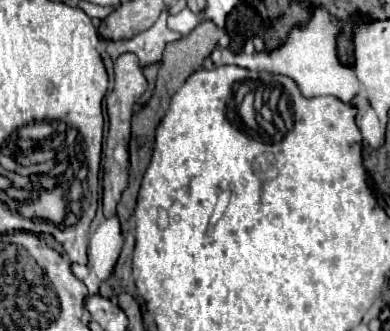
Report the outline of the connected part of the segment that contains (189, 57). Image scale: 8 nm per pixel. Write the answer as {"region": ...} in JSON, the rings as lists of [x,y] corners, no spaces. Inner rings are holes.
{"region":[[[202,21],[194,27],[194,31],[188,35],[188,37],[182,37],[174,43],[168,43],[168,47],[164,49],[164,57],[160,61],[160,69],[158,69],[158,79],[156,79],[156,91],[152,95],[152,99],[142,107],[142,111],[138,113],[138,119],[134,119],[134,129],[132,131],[142,131],[148,135],[148,139],[152,141],[154,139],[154,133],[150,129],[154,129],[158,125],[158,121],[162,119],[164,115],[164,109],[166,109],[166,101],[180,89],[180,85],[184,83],[184,79],[188,75],[192,75],[192,71],[200,69],[202,67],[202,61],[212,53],[212,49],[216,47],[220,39],[220,29],[212,23],[212,21]]]}

